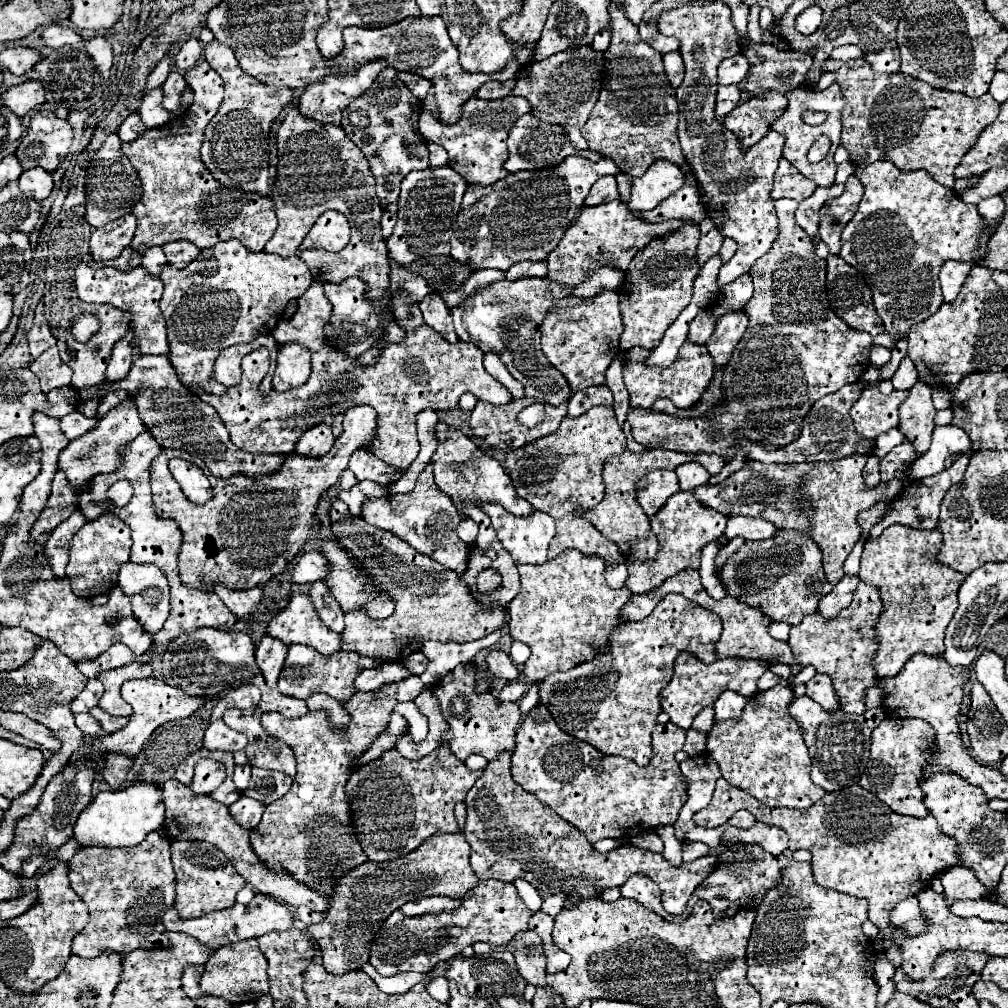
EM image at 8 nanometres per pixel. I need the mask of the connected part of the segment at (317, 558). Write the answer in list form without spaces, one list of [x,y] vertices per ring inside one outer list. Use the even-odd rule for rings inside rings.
[[[308,551],[300,555],[298,563],[292,569],[292,581],[294,583],[312,583],[318,579],[324,579],[328,571],[326,559],[318,551]]]

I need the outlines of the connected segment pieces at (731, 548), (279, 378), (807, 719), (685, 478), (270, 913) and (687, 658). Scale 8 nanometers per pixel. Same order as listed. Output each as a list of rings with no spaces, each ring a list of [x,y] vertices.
[[[736,537],[736,539],[732,539],[732,541],[728,541],[726,545],[720,547],[720,551],[718,551],[718,555],[716,555],[716,573],[720,573],[720,569],[724,567],[724,563],[736,553],[736,549],[740,549],[740,547],[744,545],[744,541],[746,541],[746,539]]]
[[[284,345],[278,351],[278,365],[274,371],[274,391],[288,391],[300,387],[310,377],[310,351],[302,345]]]
[[[808,695],[794,697],[788,711],[798,721],[802,735],[804,735],[804,743],[810,749],[812,781],[828,793],[840,791],[844,787],[858,783],[858,779],[866,767],[868,753],[870,753],[870,733],[884,719],[884,711],[880,711],[880,707],[876,707],[876,709],[864,711],[862,715],[848,715],[844,711],[828,713]]]
[[[696,461],[676,467],[676,475],[680,481],[680,489],[694,489],[698,485],[708,483],[708,477],[710,477],[710,473],[704,471],[704,467]]]
[[[256,893],[254,899],[248,903],[248,905],[240,905],[236,903],[234,907],[230,909],[224,909],[224,911],[216,911],[216,913],[210,913],[210,915],[204,915],[204,917],[198,917],[198,919],[188,919],[188,921],[182,921],[178,919],[178,913],[174,909],[168,909],[164,913],[164,927],[168,931],[182,931],[182,933],[188,933],[196,939],[200,939],[202,943],[210,945],[212,949],[218,949],[222,945],[228,945],[232,941],[242,941],[242,939],[250,939],[250,937],[260,937],[268,931],[282,931],[282,929],[290,929],[294,923],[294,915],[288,911],[288,907],[284,907],[282,903],[278,903],[276,899],[272,897],[266,897],[266,895],[260,895]]]
[[[680,653],[674,663],[674,677],[660,691],[662,709],[670,715],[670,721],[674,725],[680,725],[682,729],[690,729],[690,723],[700,713],[700,709],[712,707],[712,703],[720,697],[722,691],[730,689],[730,691],[738,691],[746,697],[752,697],[756,693],[756,683],[766,669],[768,669],[766,661],[718,659],[712,665],[704,665],[692,653]]]

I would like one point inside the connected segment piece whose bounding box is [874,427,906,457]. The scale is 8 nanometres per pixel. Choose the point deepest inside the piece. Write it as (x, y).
(884, 443)

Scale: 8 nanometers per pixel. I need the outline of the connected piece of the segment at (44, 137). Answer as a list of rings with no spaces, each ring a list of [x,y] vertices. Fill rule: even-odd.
[[[36,111],[14,155],[20,159],[22,169],[42,167],[52,173],[66,157],[72,135],[72,127],[66,119],[58,119],[52,111]]]

